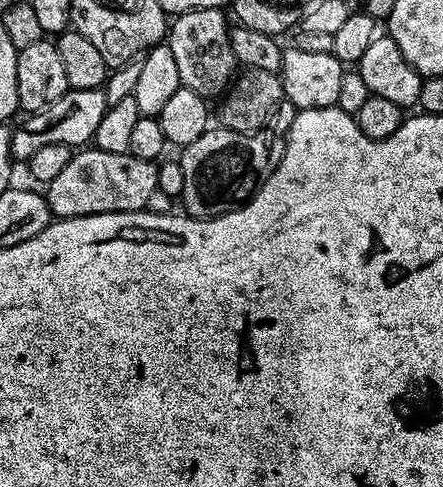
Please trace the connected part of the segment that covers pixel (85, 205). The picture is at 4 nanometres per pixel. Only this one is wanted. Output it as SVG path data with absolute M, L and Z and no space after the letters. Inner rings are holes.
M80 149L71 161L46 185L48 207L56 219L73 219L98 213L145 210L150 193L158 188L157 164L131 153L106 153Z

